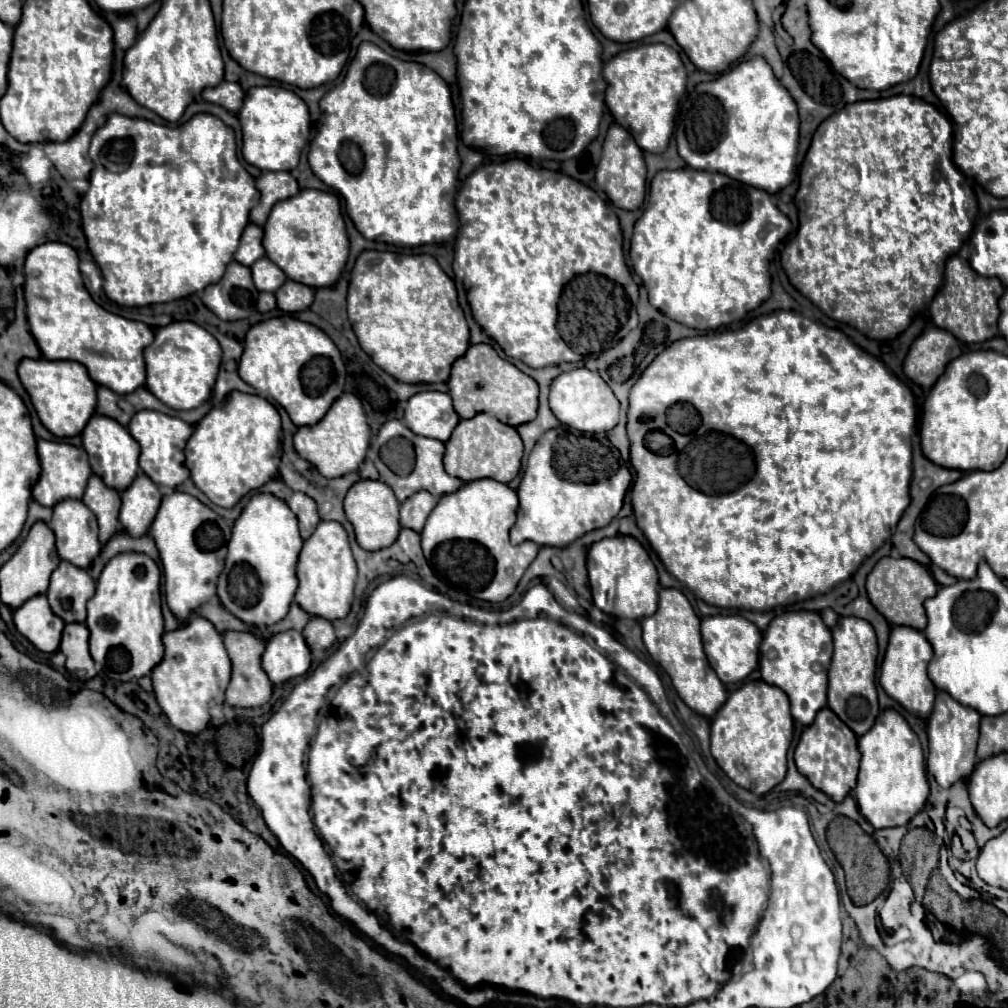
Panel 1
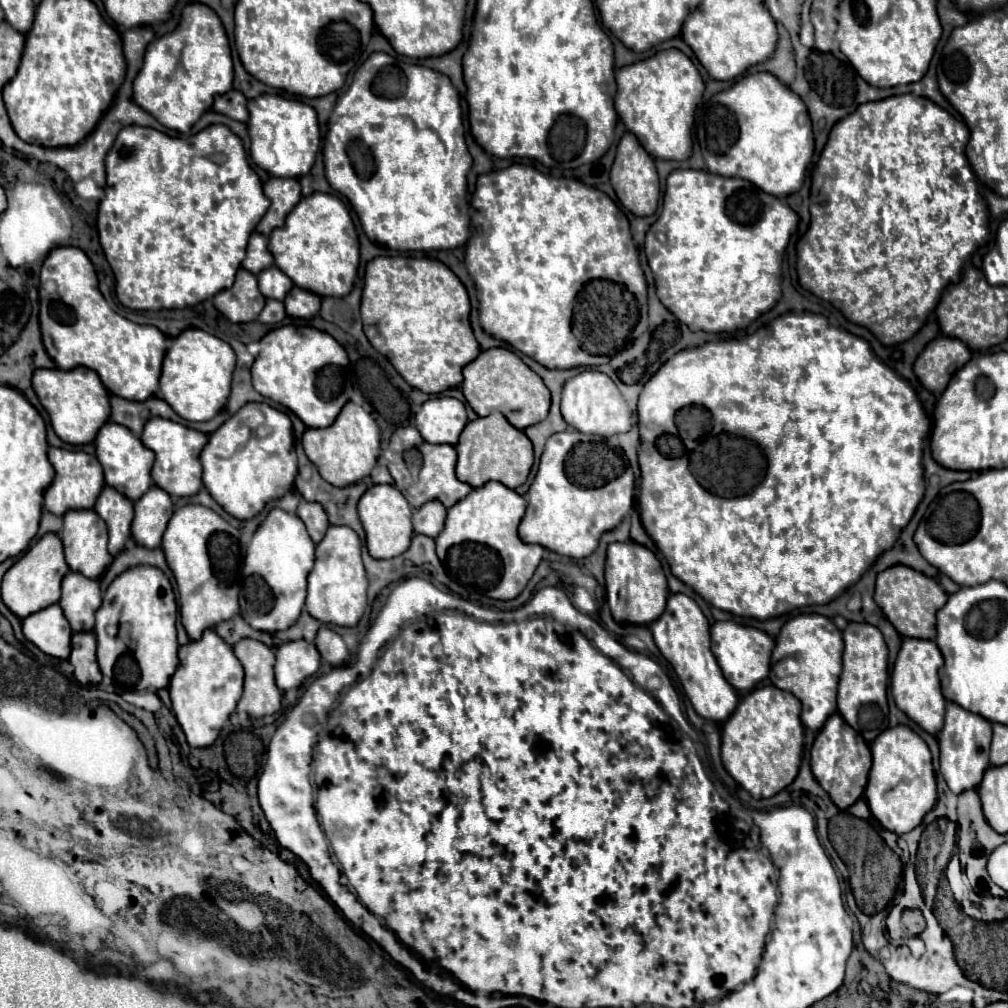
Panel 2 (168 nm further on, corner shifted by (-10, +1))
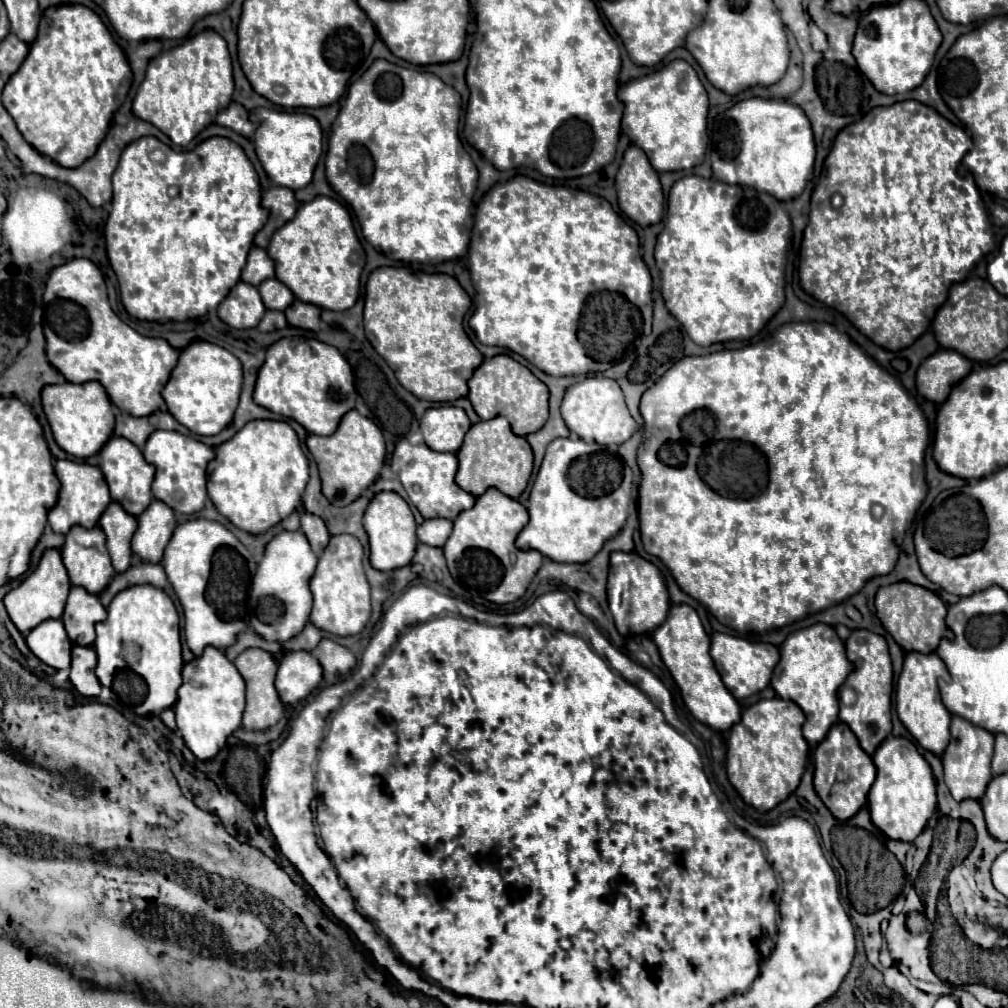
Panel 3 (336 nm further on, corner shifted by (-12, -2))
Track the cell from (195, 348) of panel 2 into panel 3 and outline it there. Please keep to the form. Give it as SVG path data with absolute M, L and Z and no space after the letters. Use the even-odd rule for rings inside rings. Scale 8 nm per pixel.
M195 341L179 351L179 363L171 371L171 379L161 395L169 413L181 425L185 425L195 435L211 437L221 433L233 421L233 413L239 405L241 383L241 361L233 353L207 341Z

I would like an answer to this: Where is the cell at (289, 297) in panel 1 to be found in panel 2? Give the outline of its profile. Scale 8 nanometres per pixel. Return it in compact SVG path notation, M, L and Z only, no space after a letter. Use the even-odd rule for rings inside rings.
M293 286L283 304L287 314L293 318L313 318L321 308L321 298L317 298L317 294L309 294L309 290Z

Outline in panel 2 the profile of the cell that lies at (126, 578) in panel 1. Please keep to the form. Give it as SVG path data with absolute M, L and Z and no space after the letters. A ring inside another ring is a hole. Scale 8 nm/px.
M131 566L107 588L103 604L95 612L97 662L105 680L125 690L167 688L177 660L177 602L169 578L157 566Z

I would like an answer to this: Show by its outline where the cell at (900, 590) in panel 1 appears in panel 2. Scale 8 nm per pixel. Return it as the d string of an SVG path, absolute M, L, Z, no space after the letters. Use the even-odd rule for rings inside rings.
M895 564L883 572L877 574L877 586L875 586L875 602L885 612L889 622L897 628L901 636L909 638L935 638L935 612L947 602L947 592L929 576L903 566Z

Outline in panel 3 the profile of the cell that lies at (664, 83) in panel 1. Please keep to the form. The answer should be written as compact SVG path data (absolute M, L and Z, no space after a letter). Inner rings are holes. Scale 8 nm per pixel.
M677 59L653 75L629 81L619 89L619 101L623 103L621 131L647 153L655 171L683 171L703 163L709 99L687 61Z

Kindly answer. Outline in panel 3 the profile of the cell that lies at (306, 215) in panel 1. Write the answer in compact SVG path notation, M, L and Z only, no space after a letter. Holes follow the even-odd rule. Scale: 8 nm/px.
M315 197L299 205L293 221L275 231L267 247L275 263L275 277L283 281L299 301L319 305L321 309L351 309L360 296L361 271L365 267L365 251L353 229L349 211L331 197Z

